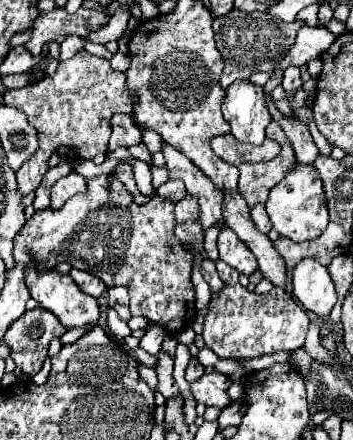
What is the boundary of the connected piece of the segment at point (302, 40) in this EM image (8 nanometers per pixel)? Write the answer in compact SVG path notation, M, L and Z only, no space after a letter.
M301 27L295 39L295 45L291 47L291 51L285 55L285 59L277 65L275 73L271 75L271 79L265 85L265 91L271 93L277 85L281 85L283 79L283 71L289 65L307 65L313 57L323 55L323 51L327 51L327 47L331 47L331 43L335 41L335 35L329 33L325 27Z

